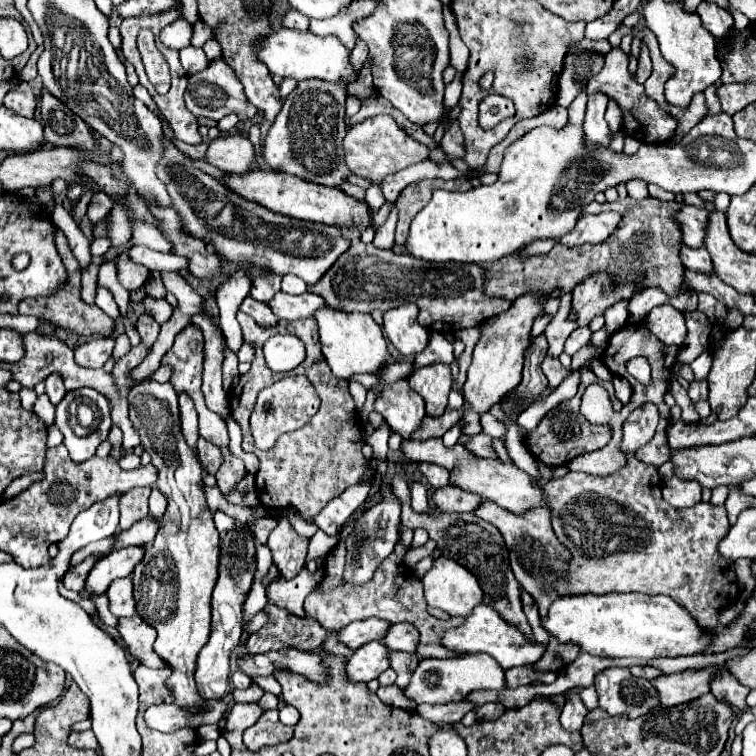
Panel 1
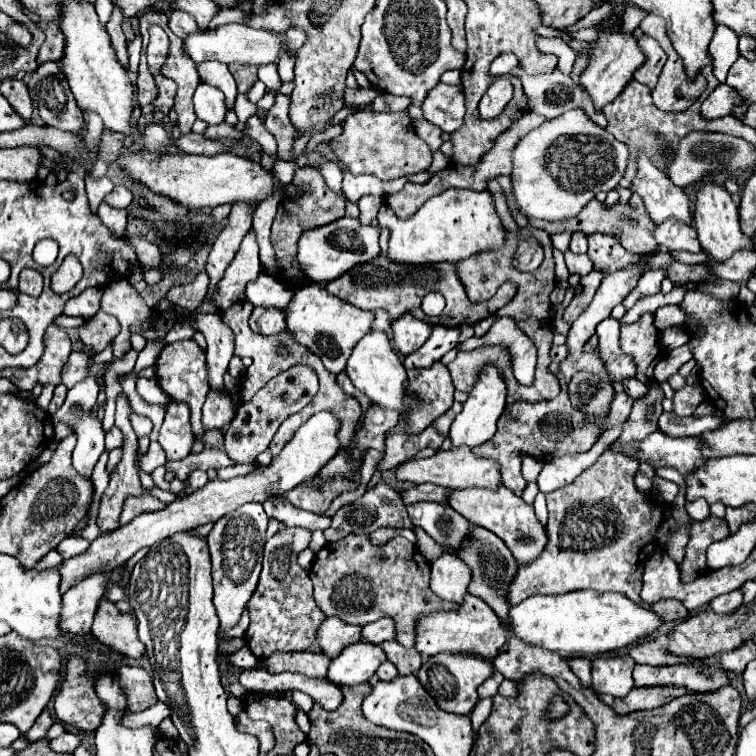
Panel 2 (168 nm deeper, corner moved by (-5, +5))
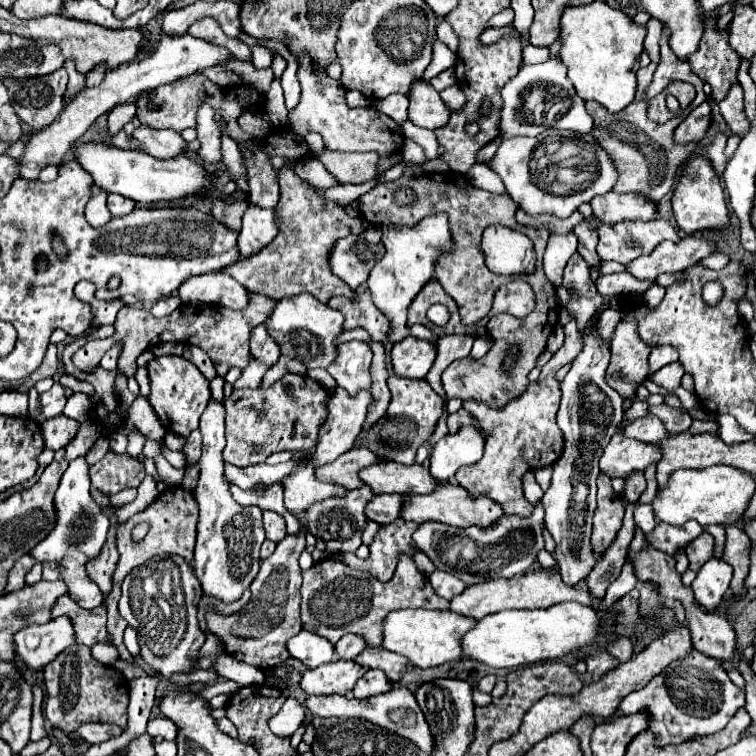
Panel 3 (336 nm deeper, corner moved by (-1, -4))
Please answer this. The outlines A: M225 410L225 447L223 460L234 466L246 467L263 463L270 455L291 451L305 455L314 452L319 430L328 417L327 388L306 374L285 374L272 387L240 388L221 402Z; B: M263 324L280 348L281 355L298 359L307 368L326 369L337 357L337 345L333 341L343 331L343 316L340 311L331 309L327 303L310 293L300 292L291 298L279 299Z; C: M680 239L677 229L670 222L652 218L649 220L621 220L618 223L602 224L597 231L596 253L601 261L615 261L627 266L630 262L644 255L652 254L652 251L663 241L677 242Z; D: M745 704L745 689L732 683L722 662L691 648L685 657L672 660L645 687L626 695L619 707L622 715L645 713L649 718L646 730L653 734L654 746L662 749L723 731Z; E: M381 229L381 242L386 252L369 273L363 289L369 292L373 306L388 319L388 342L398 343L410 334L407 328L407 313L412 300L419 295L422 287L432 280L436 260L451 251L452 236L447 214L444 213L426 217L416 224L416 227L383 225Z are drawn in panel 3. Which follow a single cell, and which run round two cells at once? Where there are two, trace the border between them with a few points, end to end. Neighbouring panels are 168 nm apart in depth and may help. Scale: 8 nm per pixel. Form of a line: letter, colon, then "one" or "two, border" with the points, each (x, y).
A: one
B: one
C: one
D: one
E: one

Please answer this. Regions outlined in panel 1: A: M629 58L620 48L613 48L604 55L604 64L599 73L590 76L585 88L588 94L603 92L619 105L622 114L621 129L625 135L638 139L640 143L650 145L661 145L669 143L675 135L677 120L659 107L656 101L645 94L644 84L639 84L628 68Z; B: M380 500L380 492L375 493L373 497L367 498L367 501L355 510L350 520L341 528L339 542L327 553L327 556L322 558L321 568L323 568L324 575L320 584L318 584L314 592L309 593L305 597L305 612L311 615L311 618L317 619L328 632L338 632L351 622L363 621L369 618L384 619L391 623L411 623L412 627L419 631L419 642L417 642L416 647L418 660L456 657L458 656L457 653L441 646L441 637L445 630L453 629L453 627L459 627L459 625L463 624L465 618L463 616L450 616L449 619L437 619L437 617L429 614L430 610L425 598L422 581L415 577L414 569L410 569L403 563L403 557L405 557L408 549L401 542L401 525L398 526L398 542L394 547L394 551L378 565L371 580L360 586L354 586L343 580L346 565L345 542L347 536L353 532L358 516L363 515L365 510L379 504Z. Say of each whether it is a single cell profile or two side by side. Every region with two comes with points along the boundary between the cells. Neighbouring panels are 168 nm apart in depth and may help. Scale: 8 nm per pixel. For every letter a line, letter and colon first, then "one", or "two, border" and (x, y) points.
A: one
B: one

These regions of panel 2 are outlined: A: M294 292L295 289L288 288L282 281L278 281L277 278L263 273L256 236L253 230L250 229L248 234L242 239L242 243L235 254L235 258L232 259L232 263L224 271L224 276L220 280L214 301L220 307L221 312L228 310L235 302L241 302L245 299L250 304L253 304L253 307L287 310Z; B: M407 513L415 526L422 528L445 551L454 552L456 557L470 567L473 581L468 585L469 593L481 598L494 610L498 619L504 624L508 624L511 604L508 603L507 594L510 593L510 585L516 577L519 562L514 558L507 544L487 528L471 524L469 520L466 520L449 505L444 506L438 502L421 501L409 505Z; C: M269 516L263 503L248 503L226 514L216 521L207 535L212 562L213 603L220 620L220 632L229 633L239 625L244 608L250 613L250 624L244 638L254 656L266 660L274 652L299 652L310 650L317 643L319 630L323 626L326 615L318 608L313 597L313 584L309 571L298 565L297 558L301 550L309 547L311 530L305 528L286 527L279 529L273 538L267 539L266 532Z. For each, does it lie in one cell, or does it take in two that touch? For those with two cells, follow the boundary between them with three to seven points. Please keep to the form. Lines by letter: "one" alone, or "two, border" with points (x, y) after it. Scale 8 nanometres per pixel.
A: two, border (262, 273), (245, 289), (245, 298)
B: two, border (471, 524), (467, 535), (454, 552)
C: two, border (267, 539), (262, 549), (262, 566), (257, 585), (247, 600), (247, 605)

